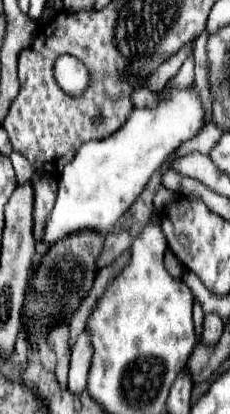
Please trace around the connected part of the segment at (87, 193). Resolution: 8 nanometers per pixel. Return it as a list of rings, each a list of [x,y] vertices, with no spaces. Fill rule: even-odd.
[[[195,86],[169,88],[155,108],[135,108],[127,122],[105,140],[87,142],[59,176],[59,196],[49,216],[43,242],[57,242],[67,234],[89,228],[109,232],[143,192],[155,170],[205,126],[205,108]],[[65,174],[65,176],[63,176]]]

